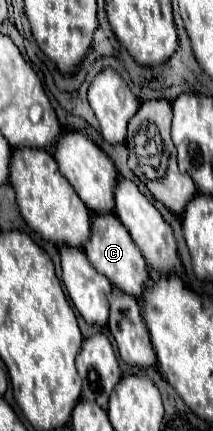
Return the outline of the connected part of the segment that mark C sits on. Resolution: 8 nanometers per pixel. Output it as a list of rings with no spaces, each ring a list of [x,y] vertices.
[[[93,215],[93,229],[91,229],[91,237],[83,247],[87,259],[91,261],[91,265],[103,273],[113,287],[121,289],[123,293],[129,293],[131,297],[141,297],[141,293],[147,289],[147,281],[151,279],[151,271],[143,259],[143,255],[139,253],[137,245],[133,243],[133,239],[129,237],[129,233],[125,231],[125,227],[121,225],[121,221],[111,215]]]

